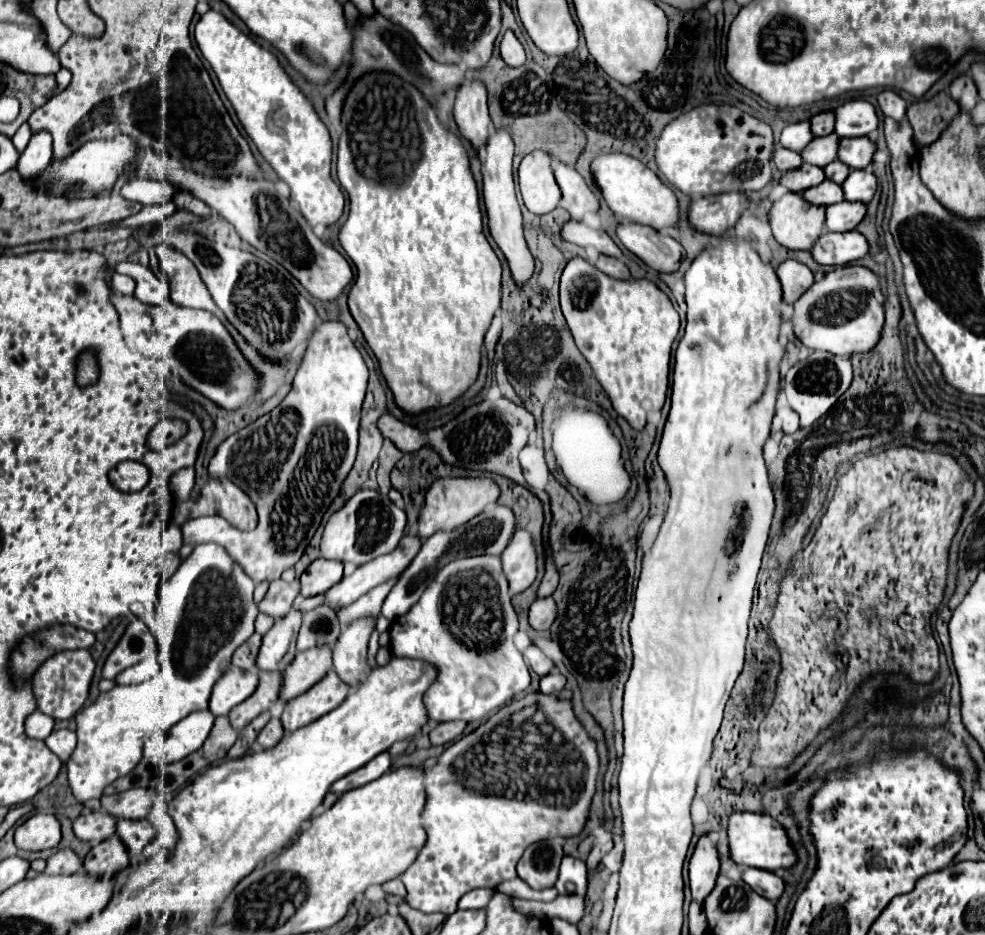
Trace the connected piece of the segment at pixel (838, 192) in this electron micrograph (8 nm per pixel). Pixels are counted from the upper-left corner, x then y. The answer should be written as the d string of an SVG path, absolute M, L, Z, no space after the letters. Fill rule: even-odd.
M824 181L816 187L810 187L808 191L802 193L802 197L812 203L812 205L820 205L820 207L828 207L828 205L834 205L834 203L840 203L844 201L844 195L842 195L842 187L832 183L832 181Z

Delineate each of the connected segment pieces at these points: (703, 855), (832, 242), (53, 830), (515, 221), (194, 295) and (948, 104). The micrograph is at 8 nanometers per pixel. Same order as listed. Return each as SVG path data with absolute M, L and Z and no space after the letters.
M702 837L690 857L690 891L692 901L702 903L714 889L720 861L718 853L708 837Z
M824 231L810 249L818 265L842 267L852 261L862 259L868 253L868 243L858 231L848 233L828 233Z
M36 813L16 829L14 841L24 851L52 849L60 841L60 823L54 815Z
M494 127L492 135L488 137L488 141L484 145L484 155L482 155L482 179L484 179L482 195L484 195L486 213L488 213L490 235L496 241L496 245L502 249L502 253L506 255L514 281L518 285L522 285L526 279L532 277L534 259L526 247L524 233L522 233L522 213L520 213L520 207L516 201L514 179L512 179L512 157L514 157L512 137L508 135L508 131L504 131L504 127Z
M166 243L156 245L156 253L162 271L166 271L170 279L170 299L180 307L206 309L222 319L222 311L212 301L198 269L190 263L190 259Z
M938 93L930 101L916 101L910 105L908 121L914 129L914 143L918 149L932 145L958 113L958 103L952 101L946 93Z

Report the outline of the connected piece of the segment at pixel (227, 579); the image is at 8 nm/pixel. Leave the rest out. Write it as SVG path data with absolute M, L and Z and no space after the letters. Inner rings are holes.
M204 543L194 547L192 555L182 561L178 571L160 585L156 621L176 621L170 623L170 627L162 629L158 637L160 673L138 685L116 685L114 689L100 693L94 705L84 707L76 715L78 747L66 761L66 769L72 795L78 803L84 803L88 799L100 799L104 787L108 787L118 777L128 775L142 759L144 737L152 735L158 729L168 731L174 723L178 723L192 711L208 709L210 691L214 683L230 667L232 653L254 633L254 619L258 615L258 607L252 601L252 593L254 593L254 581L248 579L242 567L234 563L230 555L224 551L224 547L216 543Z

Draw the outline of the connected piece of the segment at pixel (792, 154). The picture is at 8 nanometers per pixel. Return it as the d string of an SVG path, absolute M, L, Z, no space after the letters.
M784 147L776 149L772 161L774 161L774 165L778 167L780 173L786 173L786 171L796 169L796 167L802 165L802 157L796 151L790 151L790 149L784 149Z

